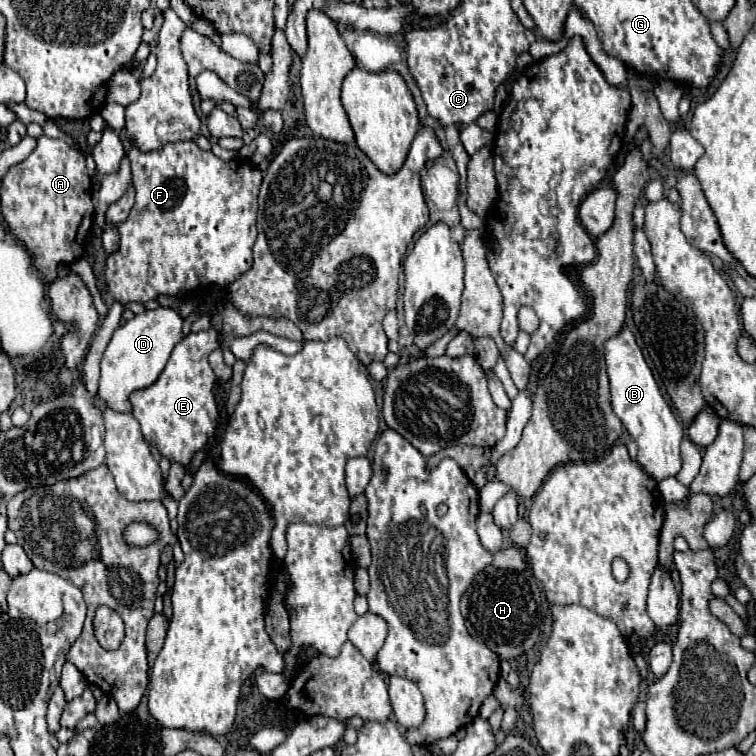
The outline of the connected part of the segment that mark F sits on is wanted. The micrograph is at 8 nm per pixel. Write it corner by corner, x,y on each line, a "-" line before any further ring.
184,140
184,142
174,142
174,144
166,144
166,148
160,148
158,152
138,152
138,148
134,148
132,142
132,150
128,154
130,160
130,168
132,168
132,182
136,188
136,204
130,212
130,216
126,218
126,222
120,224
118,232
120,232
120,248
116,254
108,256
106,262
106,282
108,282
108,290
112,294
114,300
128,304
128,302
140,302
146,304
148,300
160,298
160,296
172,296
172,298
184,298
190,290
208,286
208,284
216,284
222,288
228,288
236,278
240,278
244,272
248,272
252,268
252,246
256,242
256,198
258,198
258,190
262,184
262,172
256,166
250,166
244,160
230,160
224,162
220,158
216,158
210,150
204,152
198,148
196,142
192,140

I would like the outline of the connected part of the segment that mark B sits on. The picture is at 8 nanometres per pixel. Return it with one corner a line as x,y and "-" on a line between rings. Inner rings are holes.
622,328
622,332
616,338
610,338
606,344
606,366
608,366
608,378
610,378
610,394
612,394
612,410
622,420
628,434
638,444
638,458
636,462
642,466
642,470
652,476
654,480
664,480
670,476
676,476
682,468
680,460
680,440
684,436
684,430
676,416
672,414
670,406
662,398
662,392
652,376
652,370
648,368
642,350
638,348
634,334
628,328

